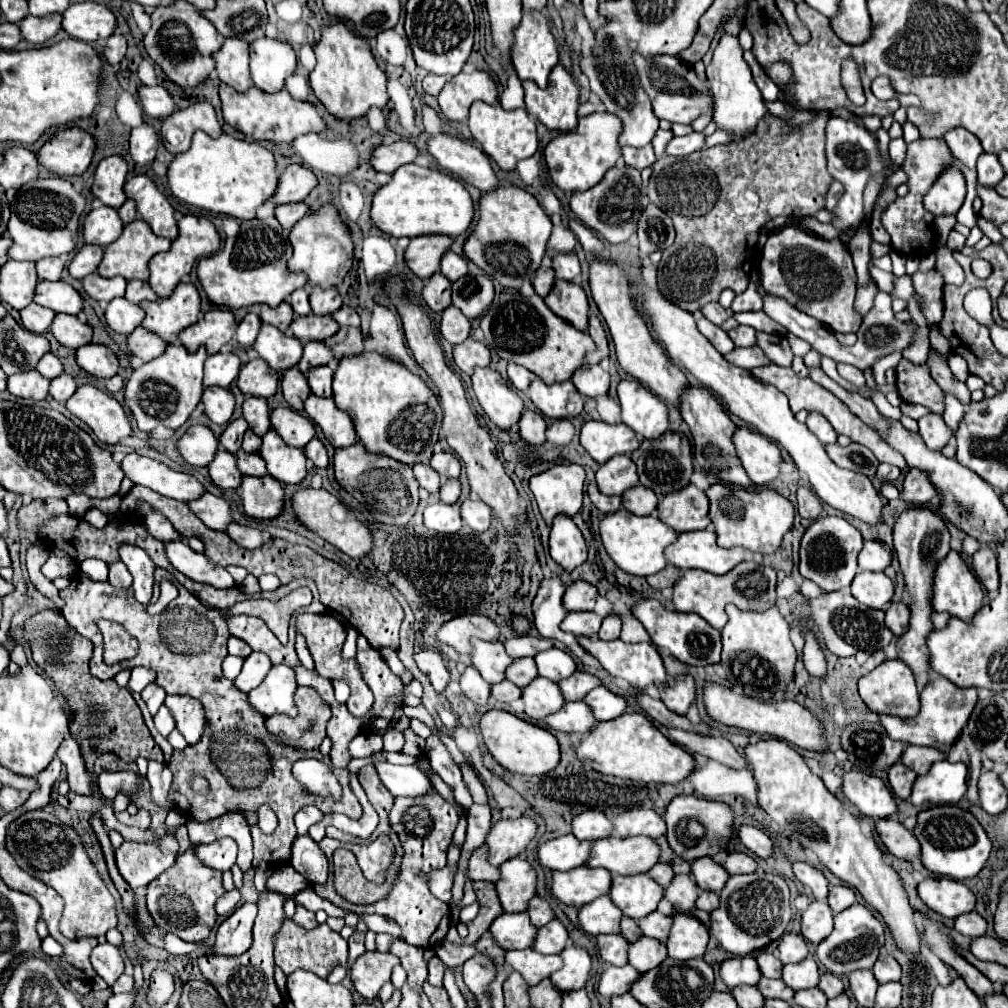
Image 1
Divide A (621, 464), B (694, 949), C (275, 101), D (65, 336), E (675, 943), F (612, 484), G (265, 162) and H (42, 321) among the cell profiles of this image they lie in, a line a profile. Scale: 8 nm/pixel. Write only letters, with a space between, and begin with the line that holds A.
A F
B E
C
D
G
H

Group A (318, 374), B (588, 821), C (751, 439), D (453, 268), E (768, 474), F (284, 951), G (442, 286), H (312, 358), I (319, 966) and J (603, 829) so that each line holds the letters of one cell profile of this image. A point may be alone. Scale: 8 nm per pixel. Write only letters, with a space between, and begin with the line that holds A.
A
B J
C E
D
F I
G
H

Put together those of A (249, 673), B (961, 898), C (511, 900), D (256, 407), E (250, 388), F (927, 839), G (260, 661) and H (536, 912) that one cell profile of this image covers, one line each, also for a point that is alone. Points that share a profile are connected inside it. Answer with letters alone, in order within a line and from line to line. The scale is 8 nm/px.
A G
B
C
D
E
F
H

